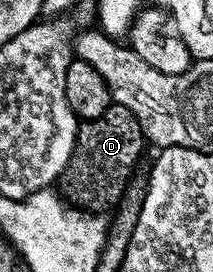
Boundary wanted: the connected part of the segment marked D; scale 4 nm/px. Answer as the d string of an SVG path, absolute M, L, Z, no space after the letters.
M113 104L101 118L91 118L82 121L77 128L77 139L74 140L74 148L70 154L64 174L59 179L59 190L64 201L68 205L88 212L112 211L125 197L125 189L129 186L129 179L135 173L133 167L141 156L141 148L147 144L147 140L139 120L127 108Z

